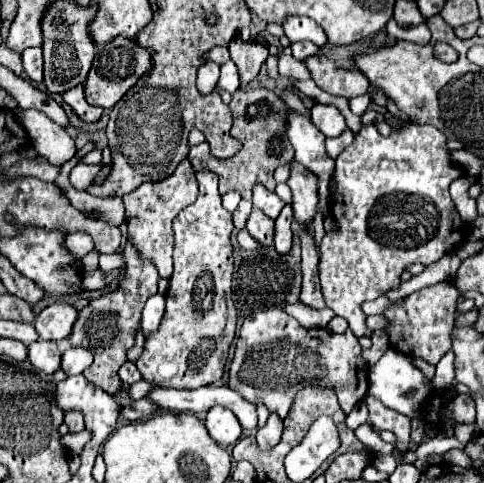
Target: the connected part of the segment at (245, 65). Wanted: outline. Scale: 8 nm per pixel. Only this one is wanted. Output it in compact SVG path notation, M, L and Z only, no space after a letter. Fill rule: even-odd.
M233 38L229 42L229 54L231 54L231 60L239 68L241 84L251 82L259 74L259 68L265 64L265 60L269 56L267 46L263 46L259 42L243 42L239 38Z

